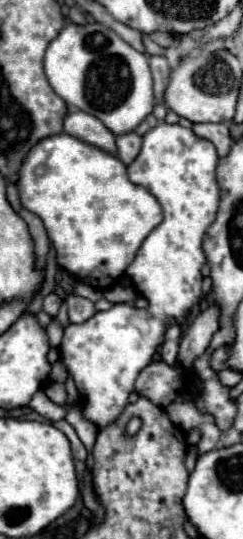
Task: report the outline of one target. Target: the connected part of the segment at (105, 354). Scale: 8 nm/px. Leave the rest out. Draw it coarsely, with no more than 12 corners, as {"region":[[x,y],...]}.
{"region":[[161,122],[127,168],[163,208],[127,268],[149,306],[69,324],[61,360],[99,428],[205,296],[209,140]]}

